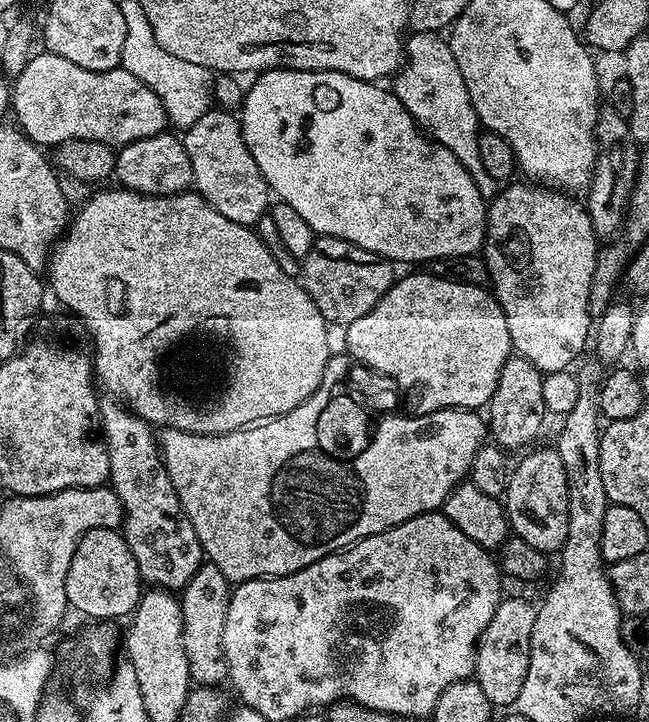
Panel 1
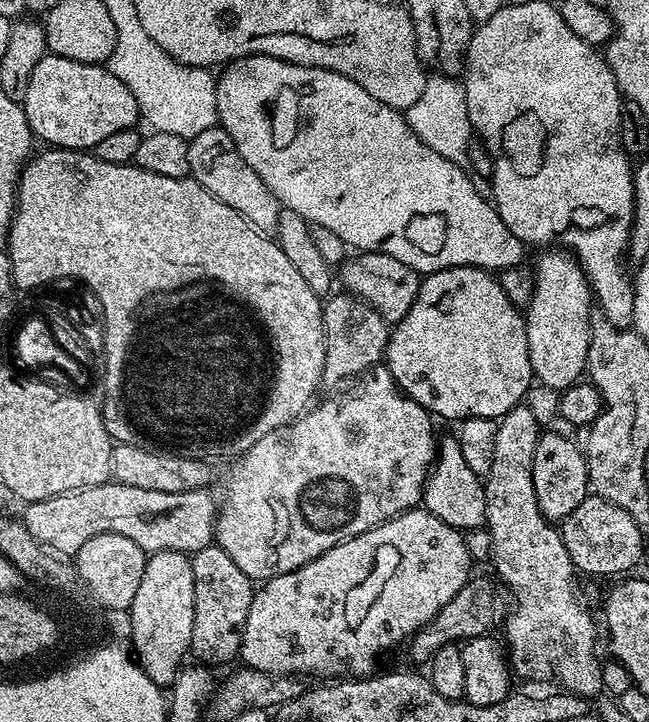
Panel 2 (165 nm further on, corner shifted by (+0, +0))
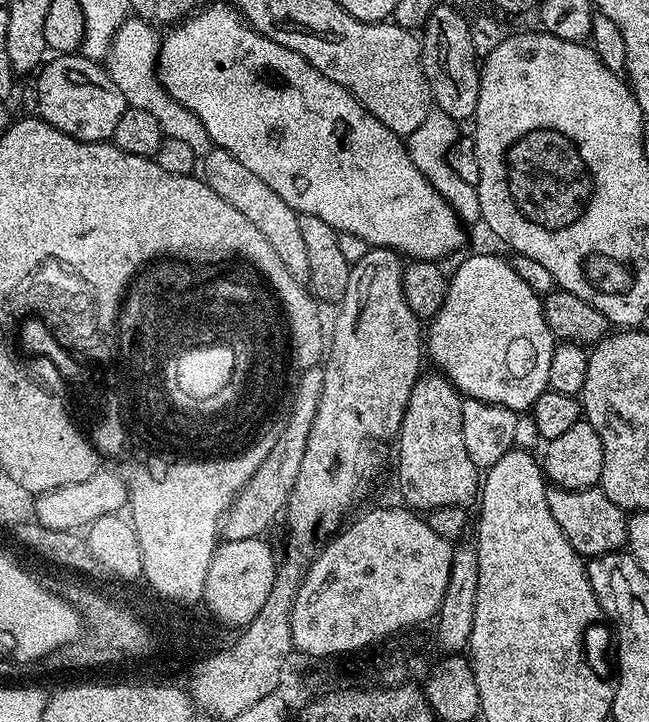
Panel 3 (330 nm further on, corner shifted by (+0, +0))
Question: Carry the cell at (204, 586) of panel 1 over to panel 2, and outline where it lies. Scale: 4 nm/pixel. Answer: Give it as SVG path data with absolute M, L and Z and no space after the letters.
M213 542L207 548L191 553L194 570L194 630L191 655L208 666L236 660L240 651L242 634L246 626L246 614L250 610L254 582L235 564L219 544Z

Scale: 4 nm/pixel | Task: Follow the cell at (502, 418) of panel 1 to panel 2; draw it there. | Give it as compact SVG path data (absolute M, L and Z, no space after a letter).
M527 406L514 407L499 417L494 438L494 462L484 480L490 564L496 567L495 575L499 583L505 589L508 587L516 599L516 605L512 609L509 607L503 617L502 640L506 645L506 655L513 673L520 674L524 668L524 660L528 660L528 669L524 672L526 679L557 680L561 684L557 685L564 692L596 698L601 695L600 687L604 684L604 672L600 669L599 658L596 657L596 624L592 621L587 606L580 601L580 596L576 593L578 573L570 562L570 554L561 540L560 531L545 518L542 510L538 510L538 498L534 494L534 450L541 435L541 425L537 424L534 414L530 414Z

